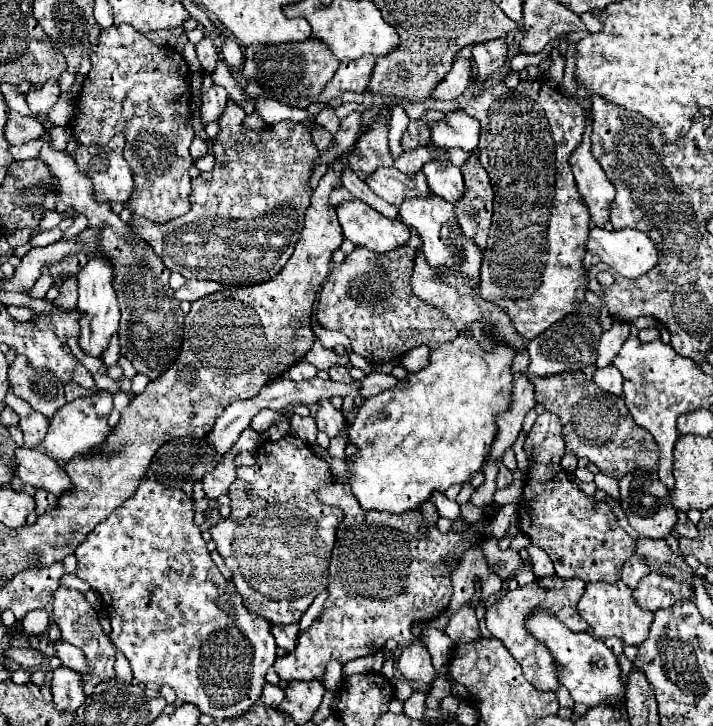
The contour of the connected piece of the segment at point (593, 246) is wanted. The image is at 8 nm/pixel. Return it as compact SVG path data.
M592 228L586 248L626 278L638 278L658 264L654 242L644 232L632 228L612 232L606 228Z

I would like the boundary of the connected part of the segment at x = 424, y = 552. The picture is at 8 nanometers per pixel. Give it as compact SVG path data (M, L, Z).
M328 482L320 492L316 492L318 500L322 504L334 504L344 512L344 518L338 526L336 534L336 546L330 560L330 584L328 584L328 600L324 602L324 610L314 618L308 630L300 630L300 636L296 640L296 648L288 652L282 658L276 658L276 674L282 680L322 680L324 668L330 660L338 662L350 662L354 658L378 654L386 640L394 638L400 646L408 646L412 642L410 626L414 622L430 622L436 618L444 606L450 604L452 596L452 582L450 574L452 570L446 566L446 556L456 554L462 556L470 546L476 546L482 542L480 528L476 530L474 524L468 526L468 536L460 534L440 534L436 528L428 532L428 538L418 534L416 526L422 522L420 512L406 512L406 514L382 514L382 512L364 512L360 510L358 500L352 496L350 488Z

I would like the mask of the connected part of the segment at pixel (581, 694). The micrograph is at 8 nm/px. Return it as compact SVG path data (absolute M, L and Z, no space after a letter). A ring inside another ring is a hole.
M538 608L528 616L528 632L544 644L552 656L554 664L558 666L558 680L564 684L574 698L574 702L582 702L586 706L598 706L598 704L612 704L620 706L624 702L624 682L620 678L620 668L616 656L606 648L604 642L594 640L588 632L572 632L568 630L556 616L548 614L546 610Z

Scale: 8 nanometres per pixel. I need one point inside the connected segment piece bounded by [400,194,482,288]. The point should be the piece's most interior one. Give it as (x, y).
(445, 248)

